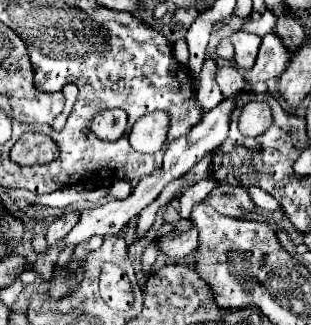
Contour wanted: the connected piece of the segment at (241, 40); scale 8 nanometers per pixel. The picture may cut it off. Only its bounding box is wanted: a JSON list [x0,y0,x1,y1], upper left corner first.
[231,31,261,69]

